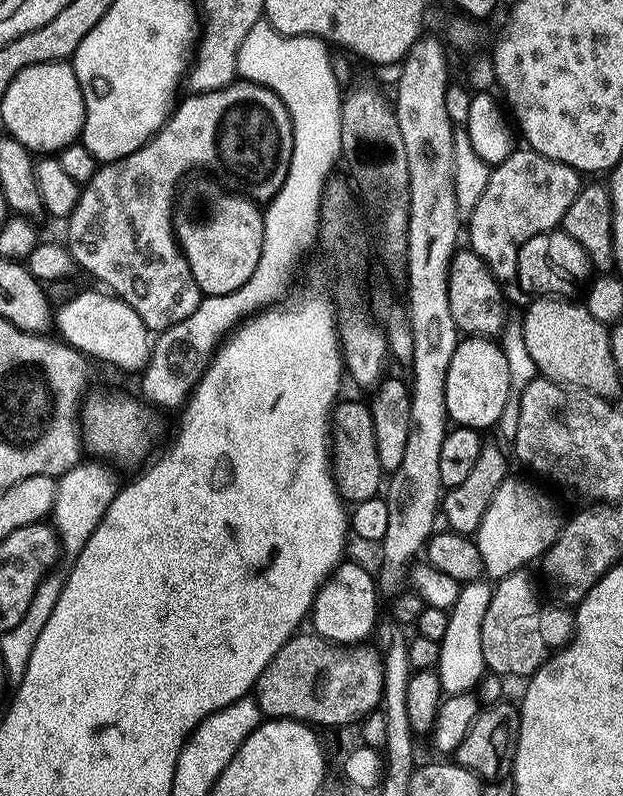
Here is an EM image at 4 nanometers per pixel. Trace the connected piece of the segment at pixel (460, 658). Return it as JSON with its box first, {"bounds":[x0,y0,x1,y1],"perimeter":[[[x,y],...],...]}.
{"bounds":[436,579,492,695],"perimeter":[[[485,579],[463,583],[459,596],[449,610],[446,634],[439,641],[439,656],[436,671],[439,674],[441,691],[445,695],[473,691],[486,673],[482,652],[482,622],[492,596],[491,583]]]}

